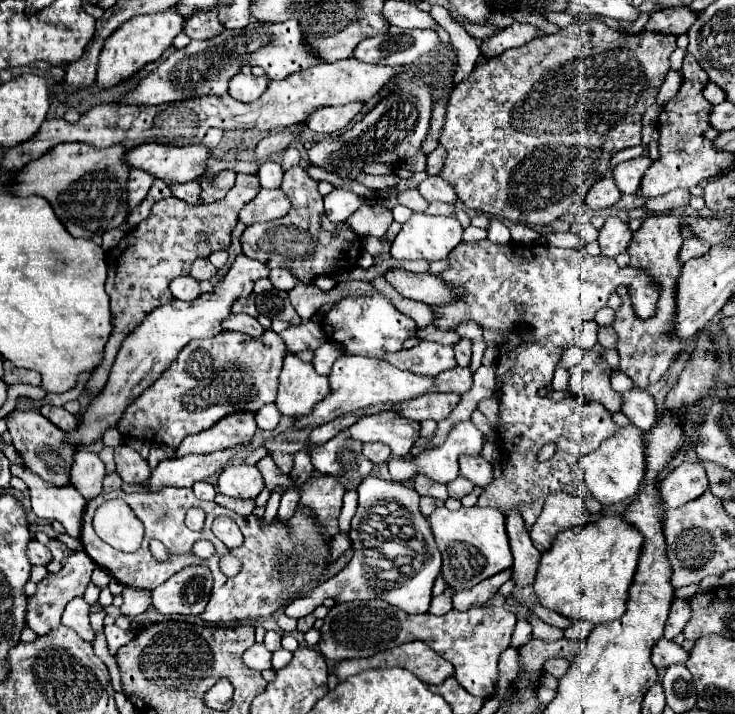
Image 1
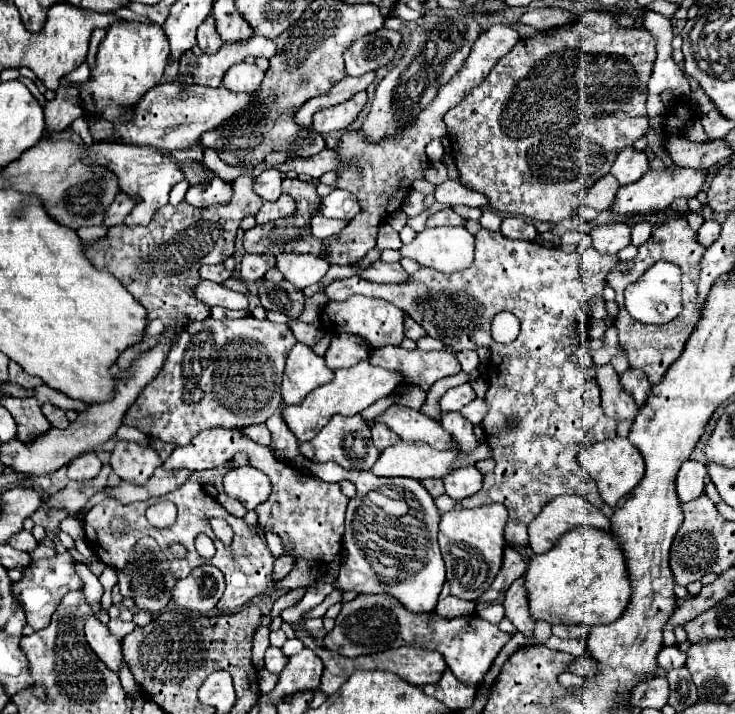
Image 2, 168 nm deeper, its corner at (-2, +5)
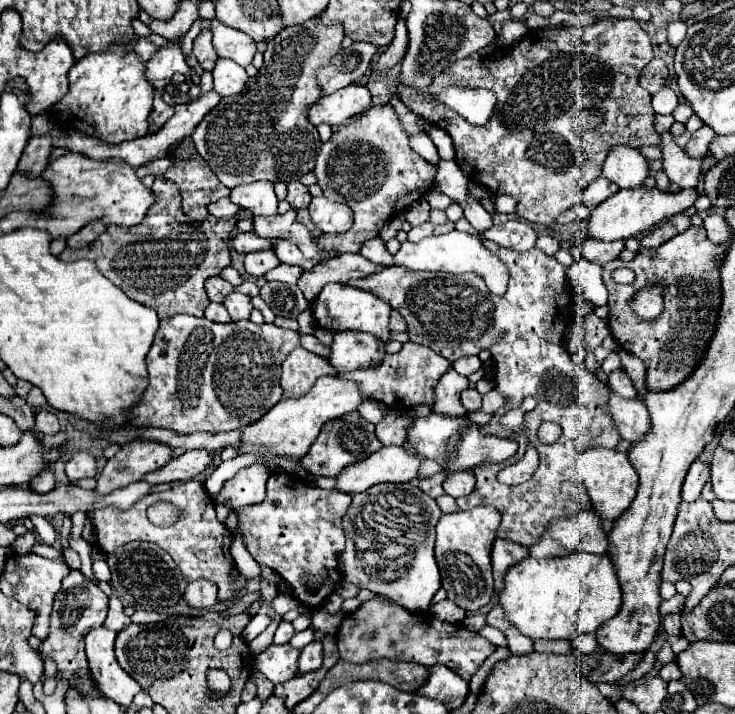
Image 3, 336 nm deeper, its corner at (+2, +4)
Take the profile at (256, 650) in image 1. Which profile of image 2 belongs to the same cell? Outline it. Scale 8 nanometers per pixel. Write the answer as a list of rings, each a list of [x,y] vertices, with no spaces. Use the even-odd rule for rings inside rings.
[[[268,647],[266,653],[264,653],[264,661],[266,661],[268,671],[280,673],[284,669],[284,665],[288,663],[288,657],[278,647]]]

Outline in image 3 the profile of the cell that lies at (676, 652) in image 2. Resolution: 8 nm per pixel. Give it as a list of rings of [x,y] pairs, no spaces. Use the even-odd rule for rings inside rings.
[[[676,662],[664,664],[664,666],[662,666],[662,670],[660,670],[660,678],[662,678],[664,682],[680,680],[680,678],[682,678],[682,674],[680,674],[680,670],[678,670],[678,664],[676,664]]]

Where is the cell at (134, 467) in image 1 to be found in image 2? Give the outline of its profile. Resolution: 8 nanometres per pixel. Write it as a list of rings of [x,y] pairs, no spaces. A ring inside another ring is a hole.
[[[116,441],[110,465],[122,481],[140,485],[152,477],[154,469],[160,467],[162,461],[152,447],[142,447],[130,441]]]

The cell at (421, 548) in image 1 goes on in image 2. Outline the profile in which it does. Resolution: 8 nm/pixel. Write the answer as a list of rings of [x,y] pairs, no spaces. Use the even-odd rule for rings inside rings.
[[[276,411],[272,417],[268,417],[266,427],[272,433],[270,449],[274,451],[274,455],[278,459],[302,465],[312,475],[316,475],[316,477],[320,477],[329,483],[339,483],[341,480],[356,483],[356,497],[350,499],[348,511],[346,511],[344,555],[342,555],[340,575],[334,583],[323,583],[310,587],[306,591],[306,595],[296,605],[284,609],[280,613],[280,617],[288,623],[302,621],[304,615],[308,611],[312,611],[316,605],[320,605],[333,590],[356,591],[356,593],[388,593],[392,597],[396,597],[408,611],[414,611],[414,613],[434,611],[436,601],[438,601],[438,593],[444,585],[446,571],[444,571],[444,561],[442,561],[442,553],[438,547],[440,513],[434,505],[434,499],[426,493],[422,483],[416,479],[408,479],[408,477],[377,477],[370,471],[346,471],[346,469],[338,467],[336,463],[312,463],[312,461],[308,461],[306,457],[302,457],[298,453],[296,437],[292,431],[288,431],[288,425],[284,423],[280,411]],[[360,483],[368,483],[368,485],[360,485]],[[386,489],[398,491],[400,495],[396,499],[402,499],[402,491],[404,491],[404,501],[408,503],[406,515],[402,515],[402,517],[386,515],[370,499],[366,501],[366,495],[370,491],[386,491]],[[364,505],[366,505],[366,509],[372,509],[372,513],[368,513],[368,519],[366,519]],[[366,521],[368,521],[368,525],[358,525],[358,523],[366,523]],[[364,529],[370,531],[372,537],[368,537],[370,533],[366,533]],[[360,531],[364,531],[362,533],[364,537],[360,535]],[[356,537],[360,537],[360,545],[356,545]],[[368,539],[372,539],[372,541],[368,541]],[[382,565],[388,565],[388,567],[382,567]]]

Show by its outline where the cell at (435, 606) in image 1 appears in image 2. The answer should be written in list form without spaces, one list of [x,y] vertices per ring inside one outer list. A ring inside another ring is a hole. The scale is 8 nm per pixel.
[[[448,595],[446,599],[438,601],[438,605],[436,605],[434,611],[436,611],[440,617],[452,619],[452,617],[460,617],[460,615],[474,613],[474,611],[476,611],[476,603],[474,603],[474,601],[460,601],[458,597]]]

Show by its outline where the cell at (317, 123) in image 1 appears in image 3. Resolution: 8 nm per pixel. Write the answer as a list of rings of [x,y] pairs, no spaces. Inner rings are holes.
[[[350,84],[348,88],[342,88],[330,96],[322,96],[312,110],[308,112],[308,118],[314,126],[326,122],[330,126],[340,126],[346,120],[350,120],[356,114],[362,114],[370,108],[370,92],[366,86]]]

